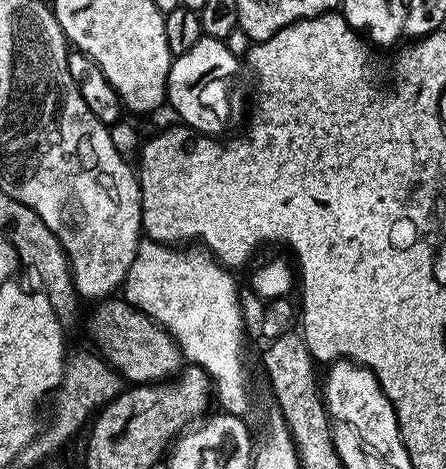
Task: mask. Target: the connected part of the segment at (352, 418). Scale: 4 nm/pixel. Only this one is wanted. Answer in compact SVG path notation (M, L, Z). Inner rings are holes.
M349 358L338 359L329 368L329 373L323 378L323 401L332 421L339 420L343 427L350 428L350 433L357 437L360 432L367 430L371 420L377 422L377 436L393 436L395 438L395 426L399 426L397 414L393 411L393 403L387 398L387 394L381 389L376 374L364 364L354 362Z

